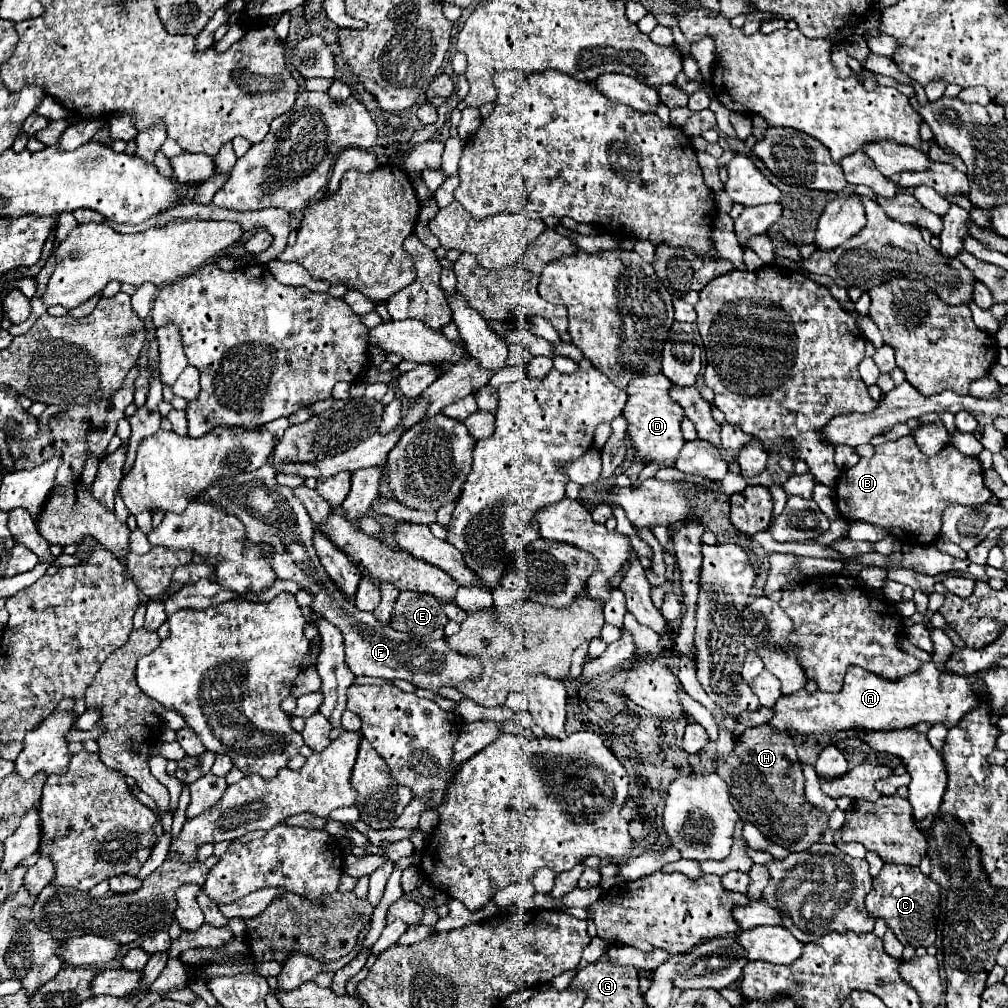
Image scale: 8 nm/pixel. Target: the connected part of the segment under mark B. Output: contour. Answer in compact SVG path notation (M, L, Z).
M909 434L895 442L887 440L875 446L875 454L871 458L861 458L853 468L843 470L841 478L837 480L835 498L843 518L877 524L905 544L933 544L941 534L941 516L949 504L985 504L993 498L993 492L983 482L981 464L977 458L963 456L953 444L947 444L939 454L925 458L915 444L915 438Z

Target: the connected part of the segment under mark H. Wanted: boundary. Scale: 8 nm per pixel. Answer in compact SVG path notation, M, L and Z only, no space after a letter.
M767 724L747 728L731 754L715 758L713 764L715 772L727 782L731 804L741 820L757 826L775 844L787 846L791 852L801 852L815 842L833 842L833 830L827 826L825 814L801 798L805 780L789 734L777 734Z

